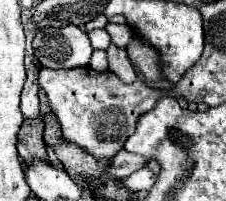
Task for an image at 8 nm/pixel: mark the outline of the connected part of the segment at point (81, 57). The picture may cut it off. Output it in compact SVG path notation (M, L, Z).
M65 25L61 29L41 29L33 39L35 57L49 69L73 69L89 65L93 53L91 41L77 25Z

